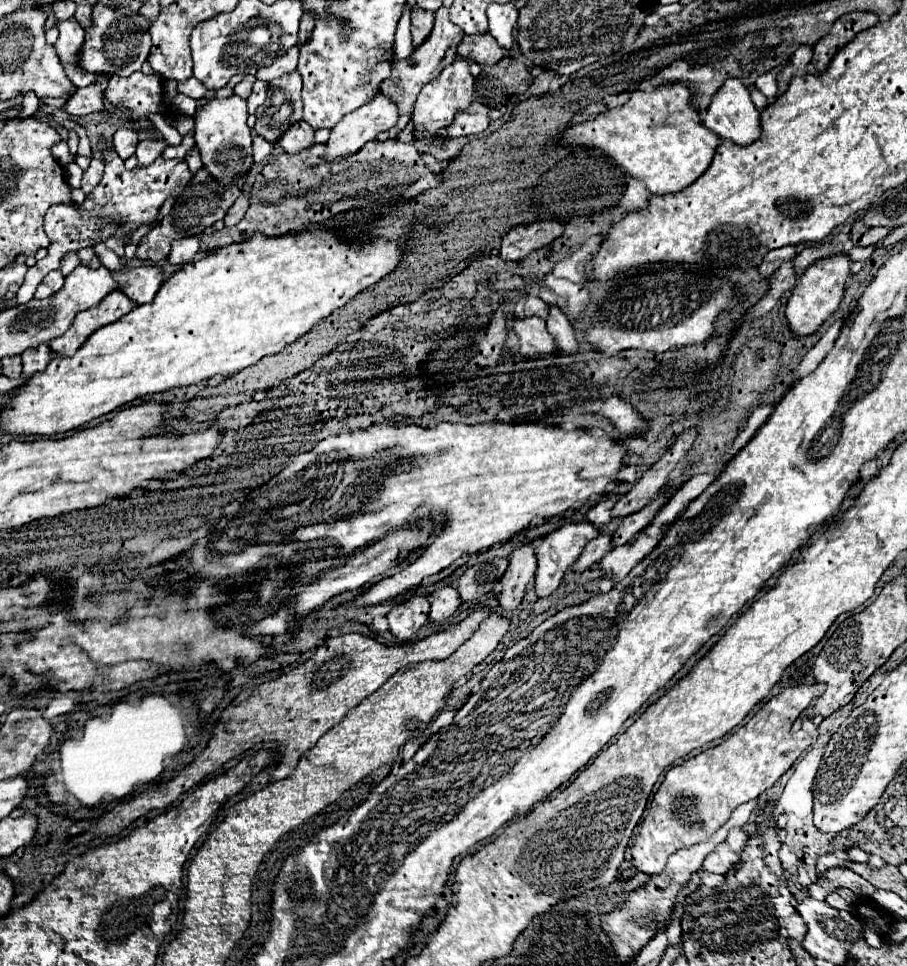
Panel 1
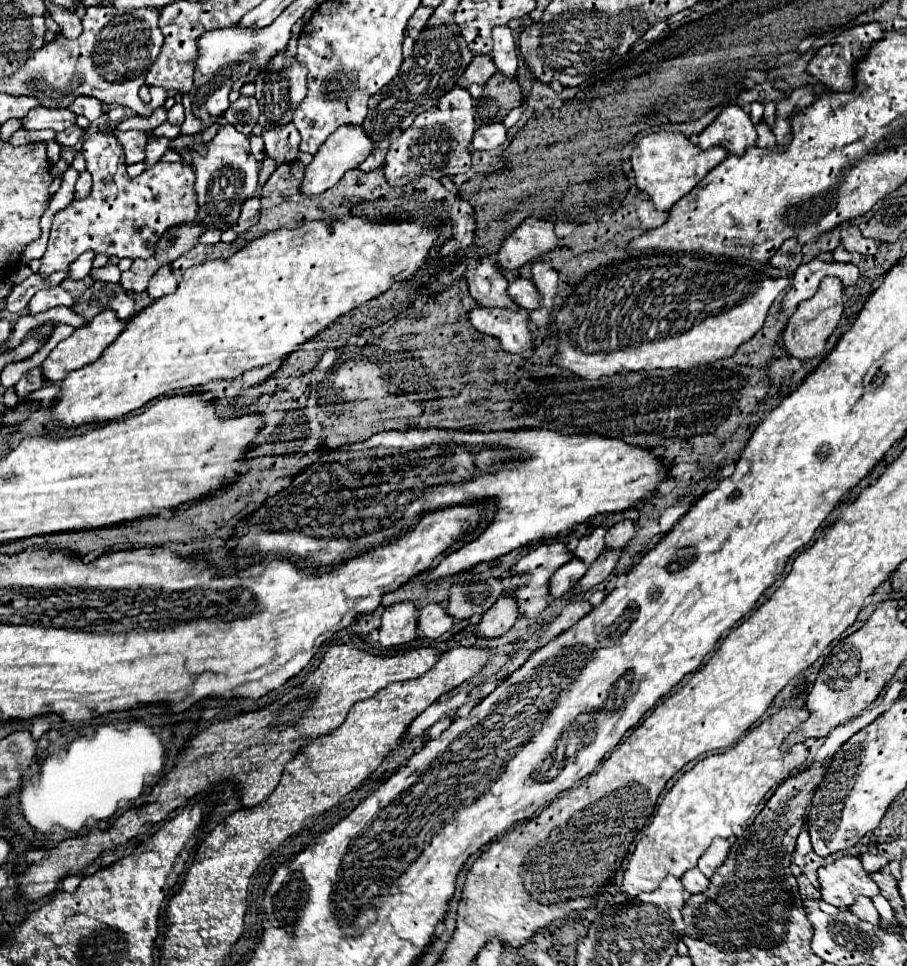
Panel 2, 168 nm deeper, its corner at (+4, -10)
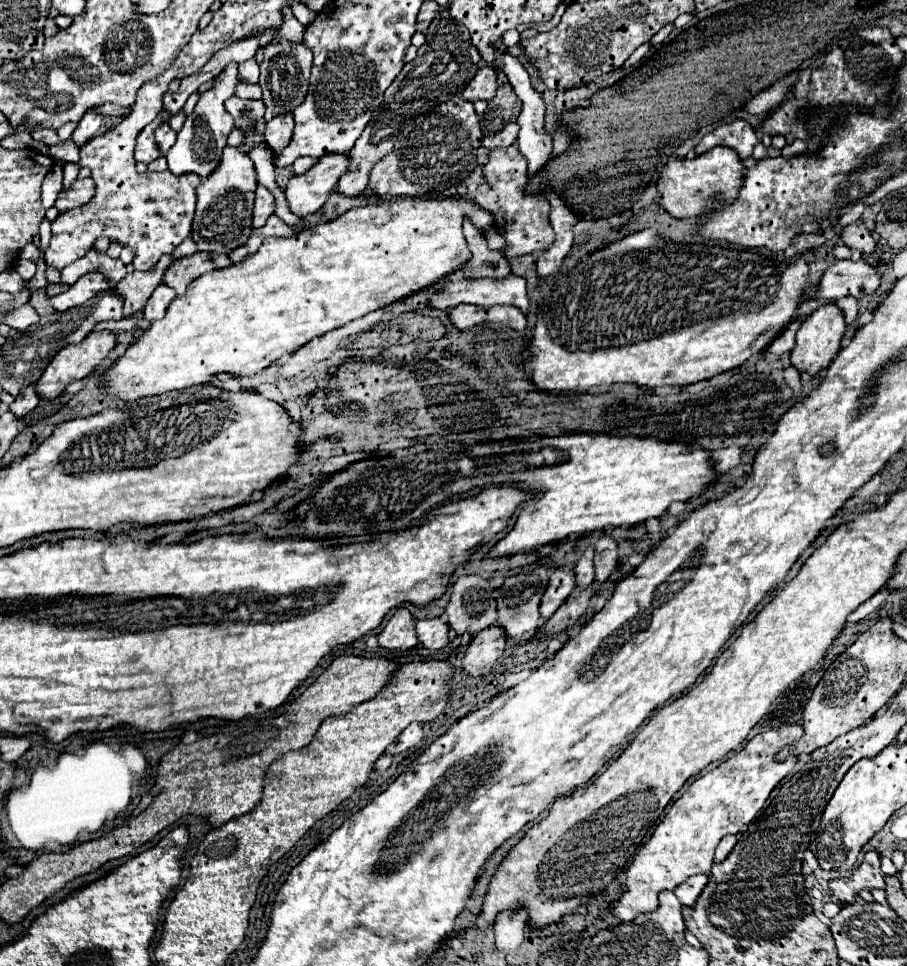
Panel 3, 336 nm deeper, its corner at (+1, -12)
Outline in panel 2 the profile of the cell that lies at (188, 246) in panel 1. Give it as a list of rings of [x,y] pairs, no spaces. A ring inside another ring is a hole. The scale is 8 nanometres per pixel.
[[[171,263],[163,265],[161,271],[157,271],[151,281],[149,281],[149,287],[147,287],[147,293],[151,299],[159,299],[163,295],[169,295],[177,289],[177,275],[173,273],[171,269]]]

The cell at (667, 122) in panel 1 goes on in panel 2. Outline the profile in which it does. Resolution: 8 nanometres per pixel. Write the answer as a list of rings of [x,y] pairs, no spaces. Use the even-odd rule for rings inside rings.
[[[661,131],[661,133],[639,139],[639,143],[631,155],[631,165],[635,171],[637,187],[649,195],[655,209],[669,211],[683,195],[687,195],[727,155],[729,153],[725,149],[701,149],[699,145],[691,143],[689,137],[683,133]]]

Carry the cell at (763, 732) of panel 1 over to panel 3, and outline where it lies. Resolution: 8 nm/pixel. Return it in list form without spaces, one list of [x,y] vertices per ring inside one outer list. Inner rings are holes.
[[[780,725],[758,733],[740,753],[698,777],[688,791],[668,807],[666,817],[656,827],[650,841],[638,851],[626,873],[626,893],[612,903],[612,913],[620,923],[632,923],[640,913],[654,911],[658,907],[660,891],[674,891],[690,875],[710,873],[720,839],[728,833],[740,833],[742,825],[748,825],[758,815],[772,789],[796,765],[796,757],[788,757],[784,763],[776,763],[774,757],[780,749],[792,745],[800,737],[800,725]]]

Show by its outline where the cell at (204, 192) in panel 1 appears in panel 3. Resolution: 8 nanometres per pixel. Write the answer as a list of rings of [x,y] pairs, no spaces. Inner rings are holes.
[[[162,257],[152,269],[148,271],[134,271],[128,273],[122,281],[114,285],[114,293],[122,297],[124,303],[124,317],[130,317],[144,309],[146,301],[150,299],[152,291],[160,285],[166,269],[172,265],[172,257]]]

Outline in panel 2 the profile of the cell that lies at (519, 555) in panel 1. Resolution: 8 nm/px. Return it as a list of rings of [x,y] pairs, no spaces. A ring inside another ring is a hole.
[[[501,595],[489,611],[483,613],[483,619],[477,625],[477,633],[481,637],[499,637],[509,631],[519,617],[517,599],[511,595]]]

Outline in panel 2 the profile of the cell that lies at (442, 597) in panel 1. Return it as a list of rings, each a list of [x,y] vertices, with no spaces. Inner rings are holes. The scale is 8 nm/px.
[[[429,603],[419,611],[419,629],[427,639],[439,639],[451,629],[451,625],[453,617],[441,603]]]

